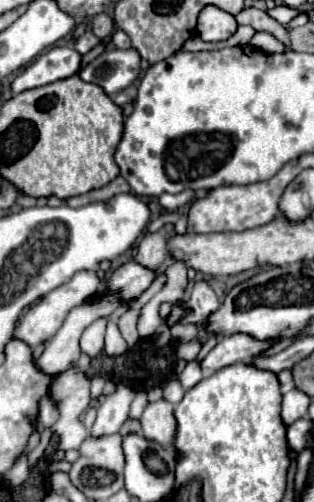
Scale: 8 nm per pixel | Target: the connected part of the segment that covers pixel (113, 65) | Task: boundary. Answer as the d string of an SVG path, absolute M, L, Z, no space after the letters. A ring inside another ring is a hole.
M105 49L97 59L87 63L79 77L87 83L97 83L107 95L119 93L141 73L141 55L137 49Z

